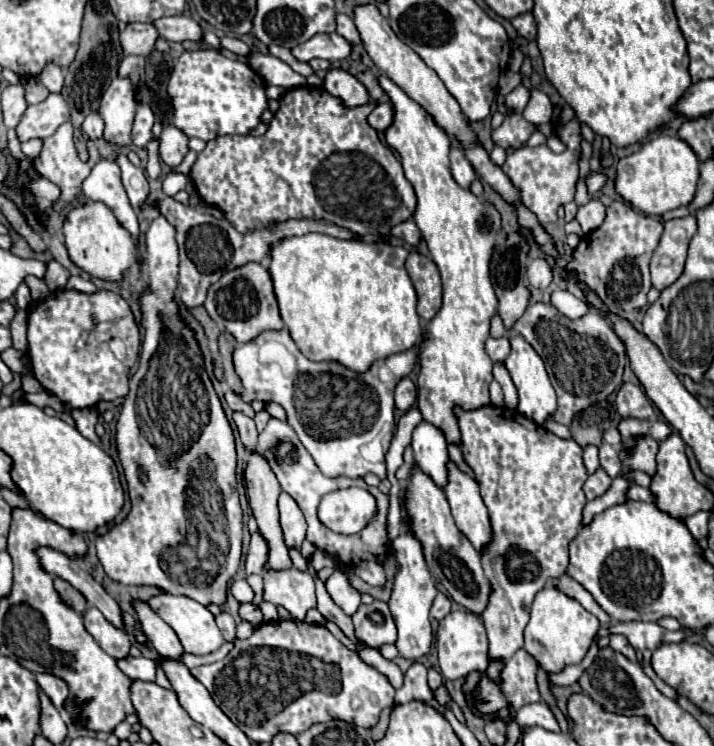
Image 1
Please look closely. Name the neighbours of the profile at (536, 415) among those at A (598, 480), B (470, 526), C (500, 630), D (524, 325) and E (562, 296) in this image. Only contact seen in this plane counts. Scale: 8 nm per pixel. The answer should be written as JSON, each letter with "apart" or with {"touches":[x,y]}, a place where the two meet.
{"A":"apart","B":"apart","C":{"touches":[527,419]},"D":{"touches":[544,366]},"E":"apart"}

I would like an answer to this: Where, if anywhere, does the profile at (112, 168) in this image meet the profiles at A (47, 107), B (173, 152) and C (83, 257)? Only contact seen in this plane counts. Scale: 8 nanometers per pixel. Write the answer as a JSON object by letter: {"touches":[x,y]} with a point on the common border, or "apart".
{"A":"apart","B":"apart","C":{"touches":[114,214]}}

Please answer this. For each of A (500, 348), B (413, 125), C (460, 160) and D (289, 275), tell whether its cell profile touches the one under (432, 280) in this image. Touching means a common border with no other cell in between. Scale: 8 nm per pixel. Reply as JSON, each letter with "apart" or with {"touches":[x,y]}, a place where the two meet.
{"A":"apart","B":{"touches":[440,285]},"C":"apart","D":{"touches":[413,286]}}

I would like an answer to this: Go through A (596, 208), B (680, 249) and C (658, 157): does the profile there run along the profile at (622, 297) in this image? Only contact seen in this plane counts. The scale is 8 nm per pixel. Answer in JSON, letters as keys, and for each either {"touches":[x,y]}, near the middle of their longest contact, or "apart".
{"A":{"touches":[602,223]},"B":{"touches":[652,255]},"C":{"touches":[640,209]}}

